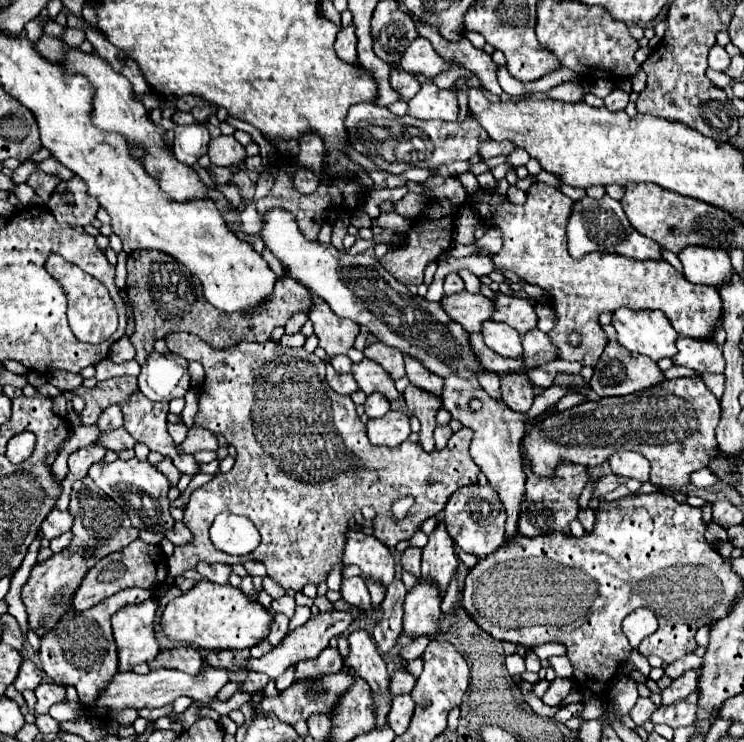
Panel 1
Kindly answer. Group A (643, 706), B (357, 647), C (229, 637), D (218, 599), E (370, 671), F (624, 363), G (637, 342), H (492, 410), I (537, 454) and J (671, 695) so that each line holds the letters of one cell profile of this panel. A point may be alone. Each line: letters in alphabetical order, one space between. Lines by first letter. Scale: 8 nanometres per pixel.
A
B E
C D
F
G
H
I
J

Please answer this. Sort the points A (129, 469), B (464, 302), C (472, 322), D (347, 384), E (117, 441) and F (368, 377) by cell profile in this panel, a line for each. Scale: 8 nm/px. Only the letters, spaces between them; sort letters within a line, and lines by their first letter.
A
B C
D
E
F

